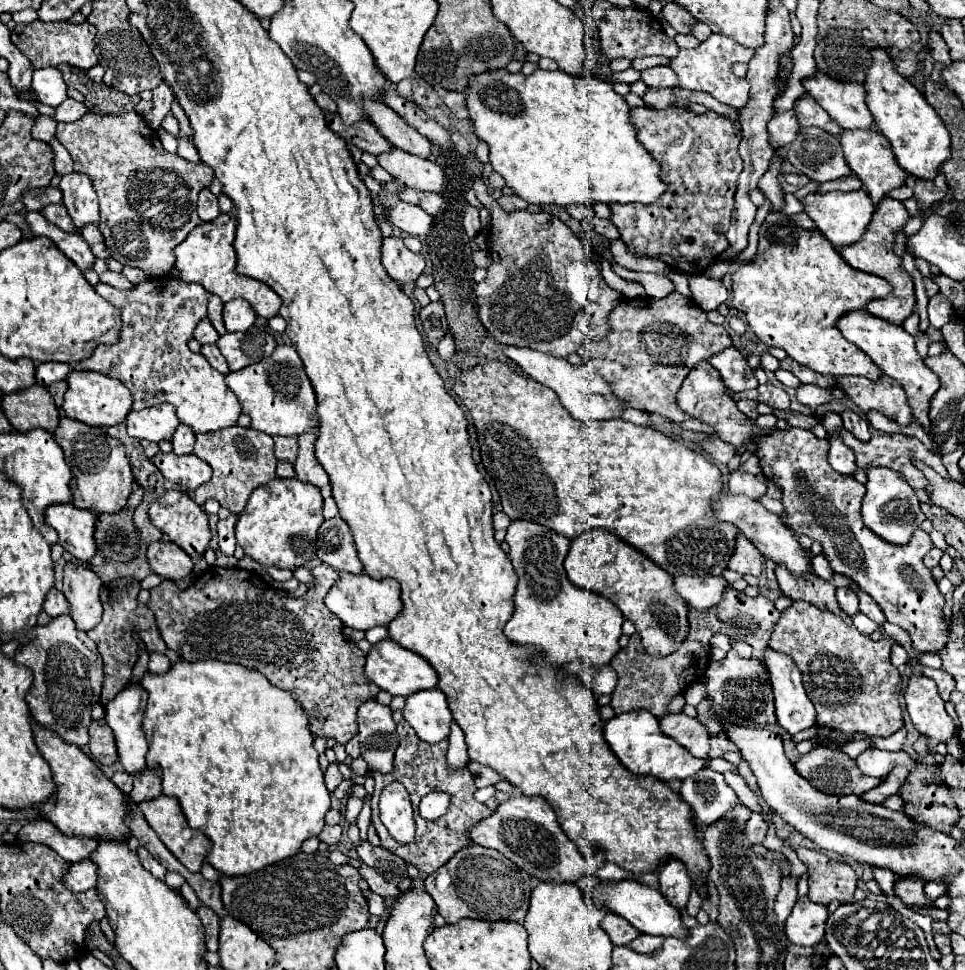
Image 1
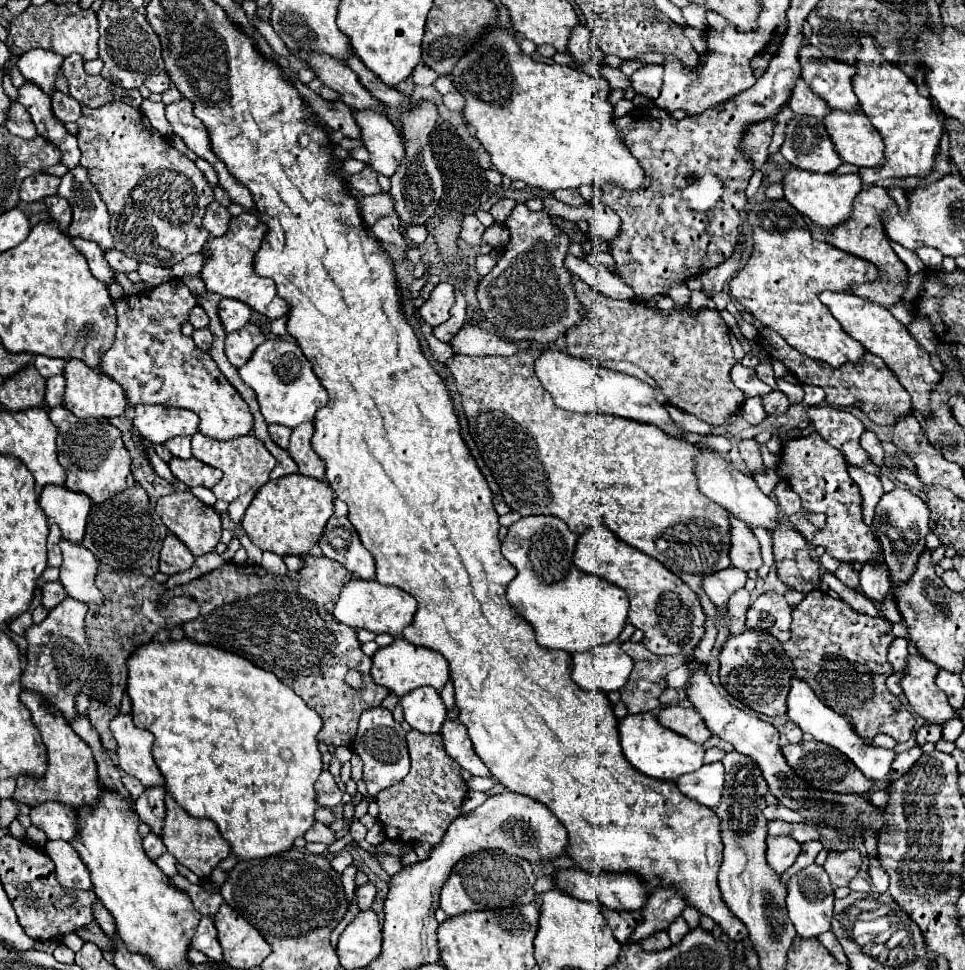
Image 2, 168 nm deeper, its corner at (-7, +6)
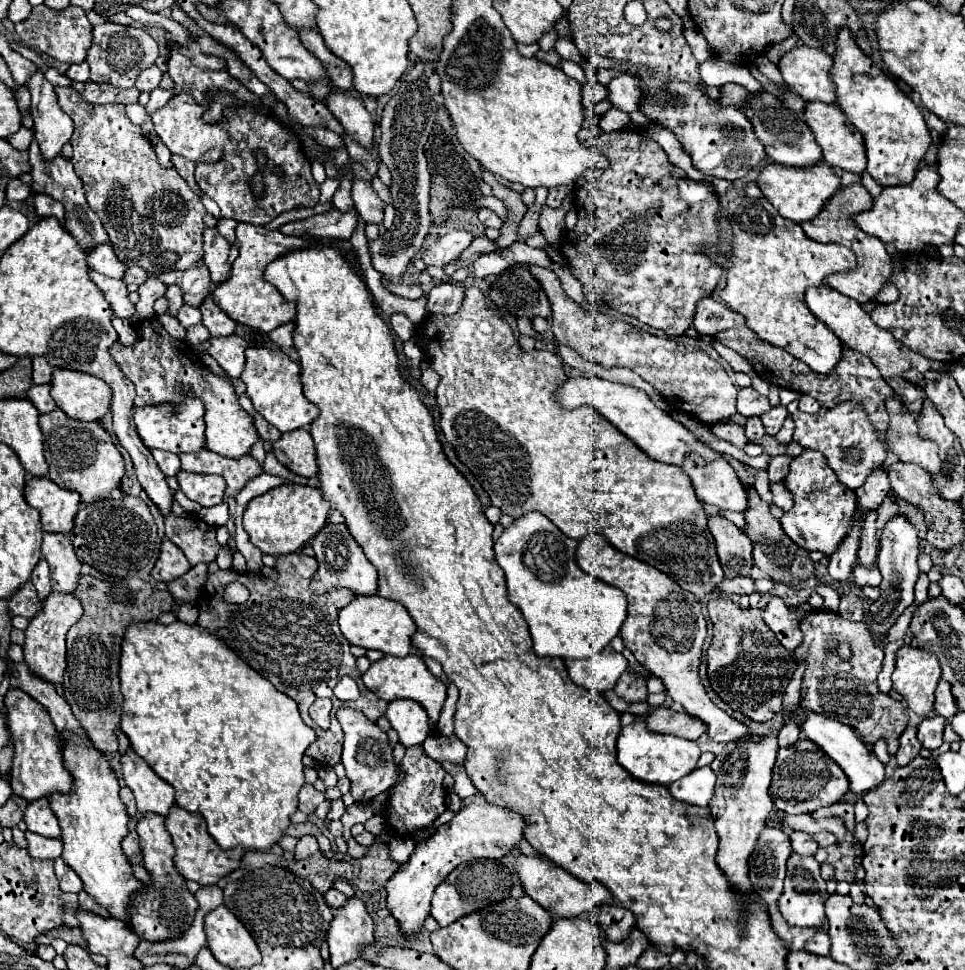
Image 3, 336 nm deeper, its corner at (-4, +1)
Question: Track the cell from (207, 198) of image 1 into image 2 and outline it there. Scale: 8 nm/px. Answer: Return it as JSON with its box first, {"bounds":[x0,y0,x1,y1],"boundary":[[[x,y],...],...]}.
{"bounds":[202,202,230,236],"boundary":[[[212,202],[202,218],[202,226],[210,232],[210,236],[224,236],[228,230],[230,214],[226,208],[222,208],[218,202]]]}

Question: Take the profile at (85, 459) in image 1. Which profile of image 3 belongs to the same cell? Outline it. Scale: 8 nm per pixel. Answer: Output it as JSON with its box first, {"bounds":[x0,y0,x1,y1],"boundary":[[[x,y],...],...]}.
{"bounds":[39,409,123,503],"boundary":[[[55,409],[51,413],[41,415],[39,419],[41,429],[43,429],[43,439],[45,439],[45,459],[49,463],[49,479],[59,485],[61,489],[71,489],[77,491],[81,495],[81,501],[85,503],[93,503],[99,499],[105,499],[111,495],[113,489],[117,489],[121,485],[121,477],[123,477],[123,457],[117,451],[117,447],[111,441],[111,435],[99,427],[97,421],[93,423],[83,423],[83,421],[75,421],[71,417],[67,417],[61,409]]]}

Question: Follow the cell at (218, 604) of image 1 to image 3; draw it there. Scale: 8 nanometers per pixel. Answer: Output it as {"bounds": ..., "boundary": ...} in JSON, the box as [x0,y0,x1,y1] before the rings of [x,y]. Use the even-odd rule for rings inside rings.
{"bounds":[197,553,387,765],"boundary":[[[303,553],[281,555],[285,559],[285,569],[277,567],[279,579],[269,579],[263,573],[237,573],[237,571],[217,571],[207,575],[207,583],[199,597],[199,619],[197,627],[219,637],[233,653],[237,653],[247,665],[251,665],[259,675],[271,681],[281,693],[289,695],[299,705],[299,713],[303,721],[315,729],[317,739],[309,745],[307,755],[311,755],[319,763],[335,765],[341,761],[343,747],[343,729],[339,721],[331,721],[329,729],[321,729],[309,715],[309,707],[319,697],[333,699],[333,715],[337,719],[337,709],[349,707],[363,711],[371,721],[377,721],[387,711],[387,701],[377,699],[373,691],[363,687],[361,671],[355,665],[355,657],[349,651],[349,641],[339,629],[337,611],[347,605],[355,597],[351,589],[333,587],[325,593],[315,593],[311,589],[311,579],[317,573],[317,559],[307,557]],[[231,581],[243,583],[251,597],[241,605],[229,605],[223,601],[223,587]],[[343,675],[351,675],[361,689],[361,699],[357,701],[339,701],[333,695],[333,687]]]}

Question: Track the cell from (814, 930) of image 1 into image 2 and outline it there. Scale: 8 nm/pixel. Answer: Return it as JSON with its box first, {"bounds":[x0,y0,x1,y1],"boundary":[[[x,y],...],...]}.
{"bounds":[786,864,834,938],"boundary":[[[812,864],[812,866],[800,870],[800,874],[796,874],[796,878],[792,878],[792,882],[788,882],[788,886],[786,886],[786,908],[788,908],[788,916],[790,916],[798,936],[814,938],[814,936],[820,936],[820,934],[830,930],[834,894],[832,894],[832,886],[828,882],[828,874],[824,872],[822,866]]]}

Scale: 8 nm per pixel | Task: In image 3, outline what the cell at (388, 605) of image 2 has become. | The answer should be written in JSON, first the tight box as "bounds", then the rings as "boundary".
{"bounds":[339,595,415,657],"boundary":[[[357,595],[339,611],[339,627],[349,643],[361,645],[365,649],[379,649],[385,655],[405,657],[411,649],[411,635],[415,623],[409,611],[399,601],[389,601],[379,595]]]}

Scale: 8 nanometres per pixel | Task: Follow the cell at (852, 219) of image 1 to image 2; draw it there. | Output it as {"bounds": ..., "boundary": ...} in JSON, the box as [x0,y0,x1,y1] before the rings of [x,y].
{"bounds":[782,170,862,228],"boundary":[[[788,170],[782,178],[782,188],[784,188],[784,198],[804,216],[808,216],[814,224],[824,226],[824,228],[834,228],[842,224],[850,212],[852,212],[852,202],[862,190],[862,182],[858,174],[812,174],[806,170]]]}

